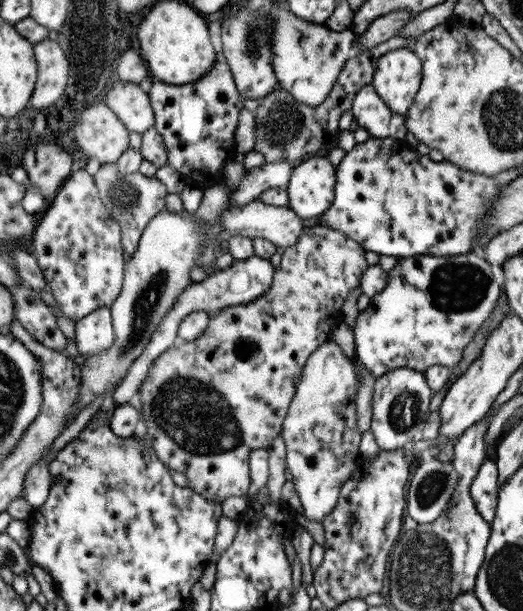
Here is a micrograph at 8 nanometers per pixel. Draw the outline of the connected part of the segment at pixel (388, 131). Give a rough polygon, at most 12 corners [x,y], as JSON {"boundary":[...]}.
{"boundary":[[371,83],[355,92],[348,113],[370,137],[398,140],[403,116]]}

